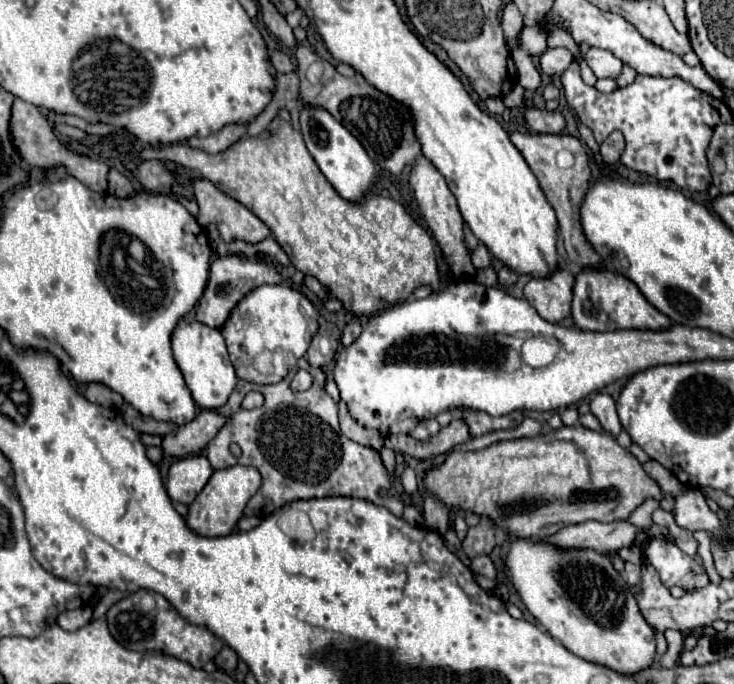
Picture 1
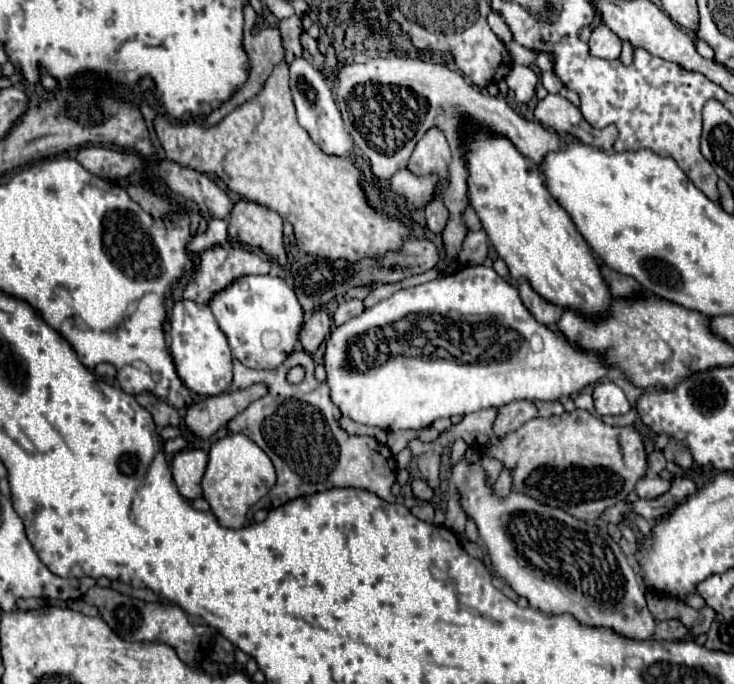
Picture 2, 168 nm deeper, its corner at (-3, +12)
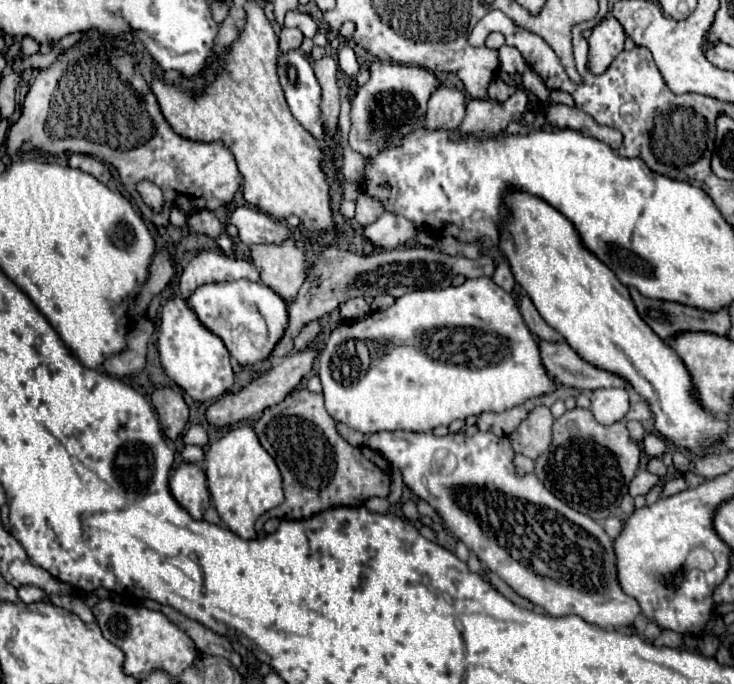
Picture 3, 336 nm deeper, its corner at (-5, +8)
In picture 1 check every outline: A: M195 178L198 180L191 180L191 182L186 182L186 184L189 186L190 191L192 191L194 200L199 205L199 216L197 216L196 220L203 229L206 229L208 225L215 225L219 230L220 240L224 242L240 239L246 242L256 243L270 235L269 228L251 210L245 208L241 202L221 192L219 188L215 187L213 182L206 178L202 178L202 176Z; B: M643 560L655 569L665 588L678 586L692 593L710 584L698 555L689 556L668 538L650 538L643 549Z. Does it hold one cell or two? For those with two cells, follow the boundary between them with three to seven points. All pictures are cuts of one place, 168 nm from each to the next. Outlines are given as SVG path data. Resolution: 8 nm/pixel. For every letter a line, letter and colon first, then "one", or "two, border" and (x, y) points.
A: one
B: one

